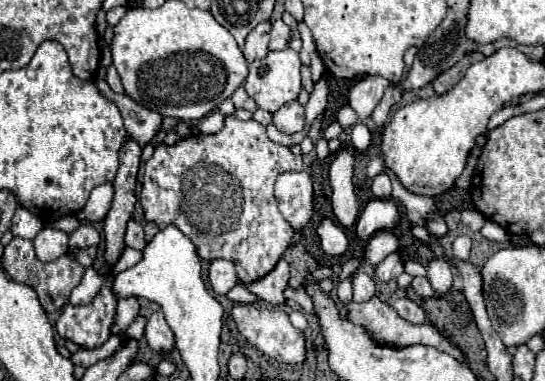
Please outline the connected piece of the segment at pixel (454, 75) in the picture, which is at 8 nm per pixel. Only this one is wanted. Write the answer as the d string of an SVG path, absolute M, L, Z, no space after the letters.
M473 52L473 54L469 54L469 56L465 56L463 60L459 60L453 68L449 68L449 70L445 70L445 72L441 72L435 80L433 80L433 90L437 92L437 94L443 94L443 92L447 92L447 90L451 90L461 78L463 78L463 74L465 74L465 70L473 64L473 62L479 62L479 60L483 60L485 56L481 54L481 52Z

